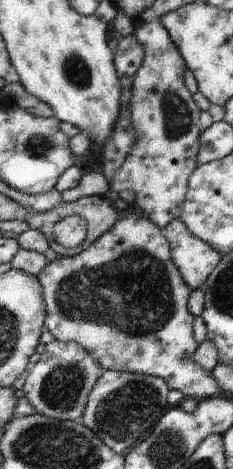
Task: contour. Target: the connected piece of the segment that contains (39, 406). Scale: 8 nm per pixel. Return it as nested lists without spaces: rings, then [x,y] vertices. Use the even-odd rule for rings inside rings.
[[[54,340],[46,345],[46,351],[40,360],[28,370],[28,378],[22,390],[35,413],[60,421],[79,422],[88,396],[104,372],[98,360],[94,360],[92,352],[87,352],[80,344]]]

